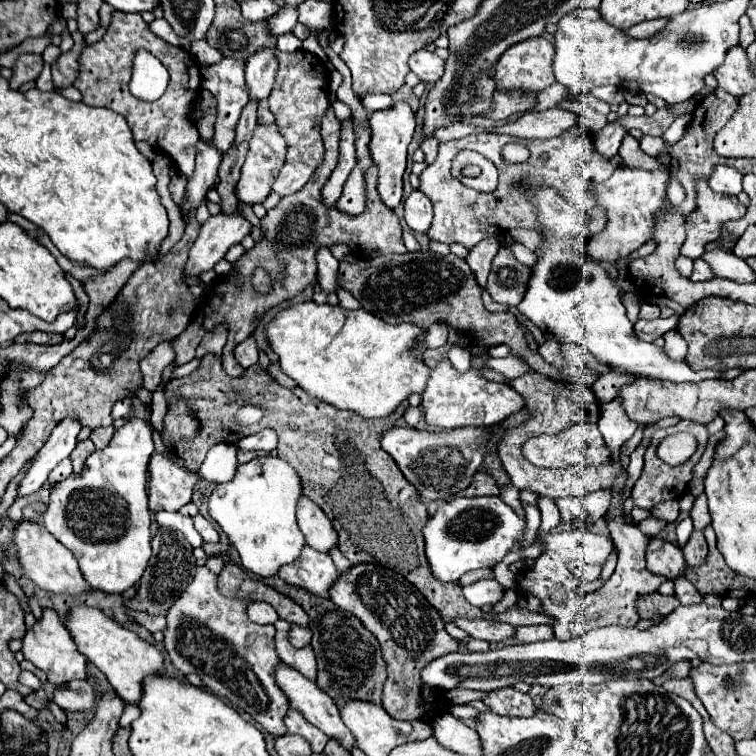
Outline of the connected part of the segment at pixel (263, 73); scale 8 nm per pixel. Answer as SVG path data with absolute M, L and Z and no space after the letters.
M276 47L258 49L250 61L246 61L246 85L250 99L266 99L272 91L274 77L278 71L278 51Z

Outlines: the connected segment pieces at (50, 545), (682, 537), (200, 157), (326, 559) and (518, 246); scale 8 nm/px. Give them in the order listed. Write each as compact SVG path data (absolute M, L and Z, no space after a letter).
M34 521L18 523L14 527L12 551L24 575L32 579L38 587L42 587L44 591L58 593L58 595L82 595L82 593L92 591L92 587L84 581L72 551L66 549L48 529L44 529L44 525L34 523Z
M686 517L686 519L682 519L682 521L678 523L676 535L678 535L678 545L680 545L680 549L686 545L686 541L688 541L690 535L692 535L692 531L694 531L694 527L692 527L692 519L690 519L690 517Z
M202 139L196 143L196 171L192 177L188 177L186 185L186 201L184 201L184 211L186 215L190 209L196 209L200 201L204 199L208 187L214 183L218 177L218 165L222 161L222 153L214 147L214 143L204 143Z
M308 545L302 549L302 555L292 565L284 565L278 573L282 581L302 587L324 599L328 599L328 591L338 575L340 573L330 555L318 553Z
M512 243L508 249L512 249L512 255L514 255L522 265L532 267L532 265L536 263L536 255L534 255L534 251L526 249L522 243Z

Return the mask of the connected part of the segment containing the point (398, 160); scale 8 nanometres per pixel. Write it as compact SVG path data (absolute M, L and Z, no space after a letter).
M400 101L392 109L374 111L370 115L370 127L372 127L370 151L372 151L374 163L380 171L378 193L380 193L382 203L386 203L390 209L394 209L402 201L402 175L406 169L406 149L408 149L412 135L414 135L414 129L416 129L416 115L412 113L408 103Z

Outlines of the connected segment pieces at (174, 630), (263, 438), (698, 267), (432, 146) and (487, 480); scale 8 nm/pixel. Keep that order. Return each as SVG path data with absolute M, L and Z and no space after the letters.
M198 567L194 581L186 587L182 597L176 599L176 603L170 607L166 615L168 629L164 631L164 647L176 669L180 669L186 675L198 673L204 687L210 693L244 709L256 723L260 723L274 737L282 737L288 733L282 719L288 713L290 703L286 701L286 695L282 695L280 687L276 685L276 677L274 677L274 669L280 665L280 657L274 645L276 629L274 625L256 625L248 621L248 613L246 613L248 605L250 605L248 599L228 599L220 595L218 577L210 573L206 567Z
M262 429L236 443L238 451L272 451L276 447L276 435L272 429Z
M696 259L694 261L694 271L692 271L692 275L690 275L690 281L710 281L710 279L714 279L716 275L714 275L714 271L712 271L712 267L704 261L704 259Z
M430 137L430 139L424 139L422 141L422 145L420 145L420 149L426 153L426 163L430 165L430 163L434 163L434 159L436 159L436 153L438 153L438 141L434 139L434 137Z
M478 471L478 473L474 475L474 481L472 481L472 485L470 485L468 489L464 489L460 495L462 495L462 497L500 495L500 487L496 485L496 481L494 481L494 479L492 479L488 473L484 473L484 471Z

